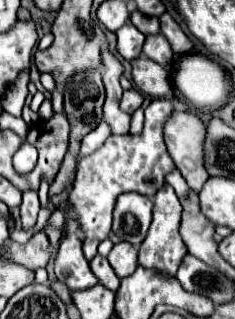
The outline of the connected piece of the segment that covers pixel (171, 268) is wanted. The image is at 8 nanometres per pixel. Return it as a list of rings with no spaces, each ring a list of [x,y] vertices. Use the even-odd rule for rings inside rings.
[[[164,185],[156,195],[154,195],[154,215],[152,215],[152,225],[148,229],[148,235],[144,239],[144,243],[140,245],[140,253],[138,253],[138,263],[142,267],[166,273],[166,275],[176,275],[180,261],[184,259],[184,255],[188,253],[178,227],[180,227],[180,213],[182,213],[182,205],[174,193],[174,189],[170,185]]]

